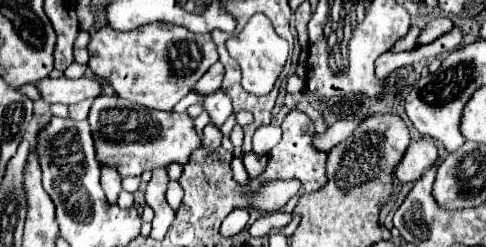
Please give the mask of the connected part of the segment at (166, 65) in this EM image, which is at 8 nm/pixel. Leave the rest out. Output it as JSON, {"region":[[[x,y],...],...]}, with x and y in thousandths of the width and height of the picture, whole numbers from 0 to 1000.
{"region":[[[315,89],[265,130],[208,105],[179,178],[183,283],[220,324],[245,397],[311,445],[352,453],[356,429],[393,372],[393,348],[449,247],[447,186],[432,134],[403,138],[377,105]]]}

